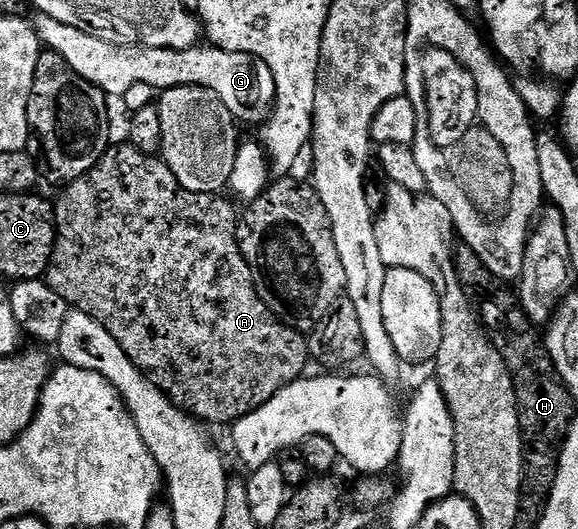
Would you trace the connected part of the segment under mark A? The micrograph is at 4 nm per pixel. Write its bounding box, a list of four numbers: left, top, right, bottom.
[44,143,310,426]

